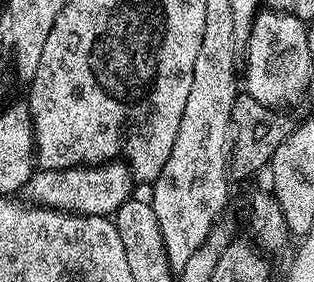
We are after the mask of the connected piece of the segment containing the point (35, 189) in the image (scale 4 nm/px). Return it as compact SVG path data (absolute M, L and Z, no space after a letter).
M116 159L98 165L74 165L64 169L39 169L21 190L22 196L32 205L44 209L58 209L80 217L111 217L121 203L132 200L131 168L126 160Z

